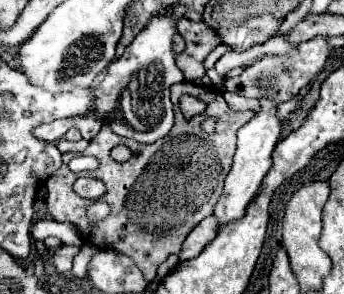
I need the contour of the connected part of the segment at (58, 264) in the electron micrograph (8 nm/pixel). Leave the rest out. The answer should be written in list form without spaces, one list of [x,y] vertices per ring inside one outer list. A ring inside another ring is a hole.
[[[61,246],[53,256],[53,264],[57,270],[71,270],[75,254],[79,254],[79,246]]]

